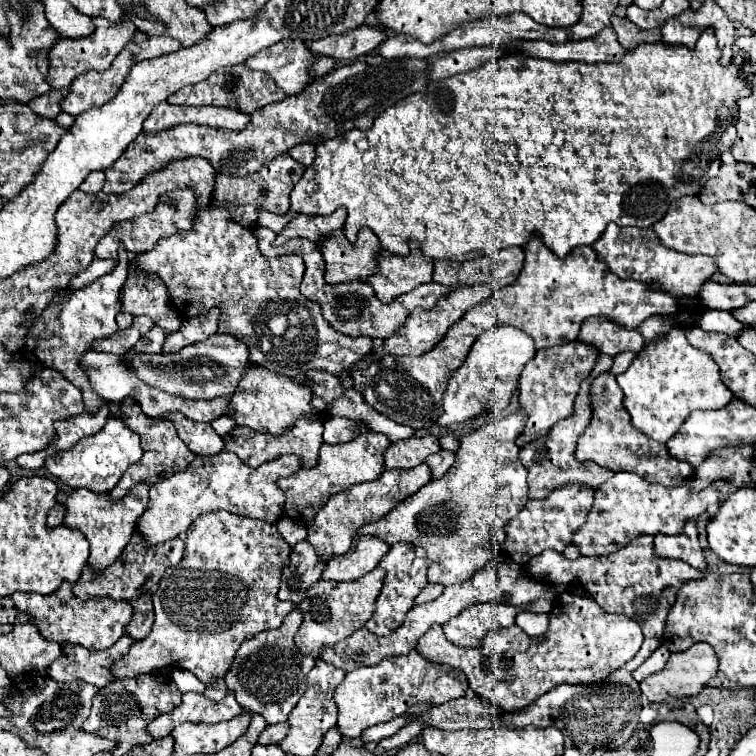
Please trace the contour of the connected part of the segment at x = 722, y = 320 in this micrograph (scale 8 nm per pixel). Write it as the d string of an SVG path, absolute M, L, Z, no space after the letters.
M705 310L699 316L699 328L705 332L721 332L727 336L739 336L741 330L745 328L739 320L731 316L731 312L721 312L721 310Z

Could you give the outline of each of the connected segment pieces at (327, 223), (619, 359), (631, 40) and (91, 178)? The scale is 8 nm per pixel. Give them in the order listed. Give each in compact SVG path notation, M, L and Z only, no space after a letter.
M337 208L329 216L303 216L301 214L283 228L283 232L275 240L275 246L281 246L291 238L307 238L311 242L319 242L319 238L329 238L335 230L343 230L345 218L347 218L345 208Z
M623 352L623 354L619 354L619 356L615 356L615 362L613 362L613 366L611 366L611 374L621 374L621 372L625 372L629 366L631 366L631 362L637 358L637 352Z
M613 16L611 26L615 28L615 32L619 36L619 44L623 48L627 48L627 50L631 50L631 48L635 48L639 44L649 44L649 42L659 42L661 40L661 30L639 30L627 18Z
M93 172L83 180L79 190L85 192L85 194L97 194L97 192L101 192L103 184L105 184L105 174L103 172Z

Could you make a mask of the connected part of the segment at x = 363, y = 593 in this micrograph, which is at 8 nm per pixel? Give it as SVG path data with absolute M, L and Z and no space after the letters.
M377 566L375 570L371 570L371 574L365 574L359 582L335 584L335 582L321 580L319 584L315 584L311 588L311 594L307 594L307 598L299 604L299 608L303 612L303 624L301 624L299 632L295 634L297 648L305 654L319 658L319 650L323 646L333 646L333 644L349 638L359 628L363 628L363 624L373 614L373 604L383 588L383 578L385 578L385 570L381 566Z

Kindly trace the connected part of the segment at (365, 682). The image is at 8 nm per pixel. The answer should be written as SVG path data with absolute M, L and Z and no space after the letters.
M411 650L407 656L385 658L373 668L353 670L343 678L343 682L333 692L333 700L339 708L337 730L341 732L343 738L353 740L359 738L365 728L403 716L411 706L419 702L443 704L451 698L459 698L465 694L467 694L467 682L463 682L461 674L457 672L447 674L445 670L439 670L439 666L423 662L417 650Z

